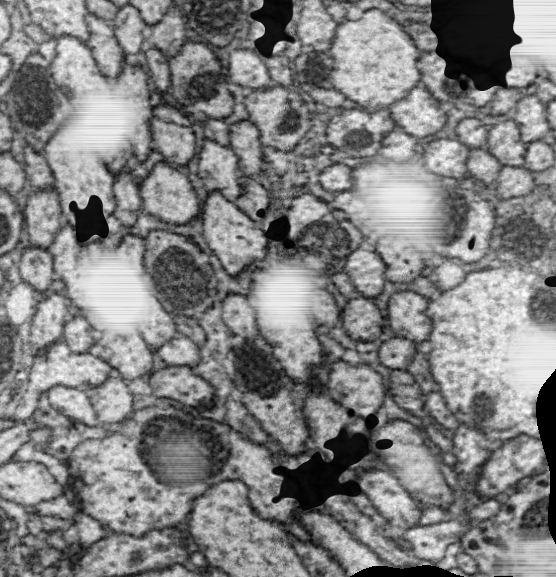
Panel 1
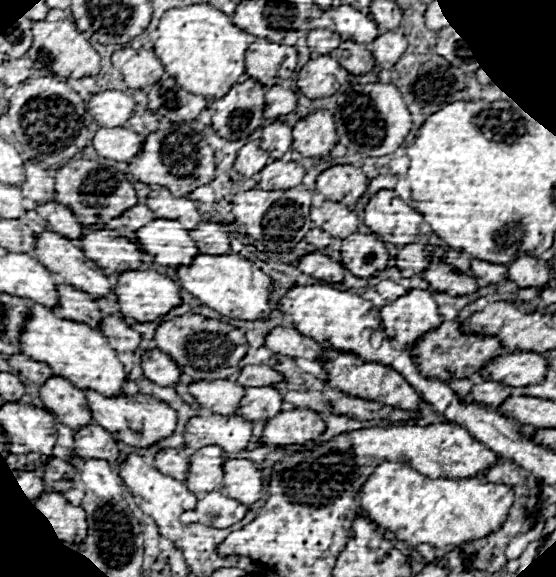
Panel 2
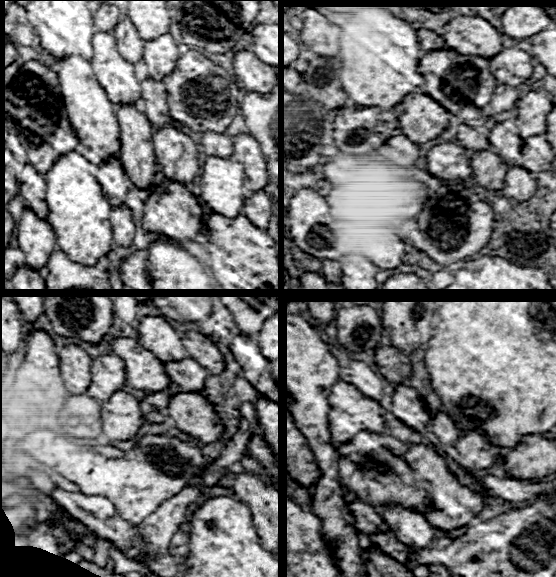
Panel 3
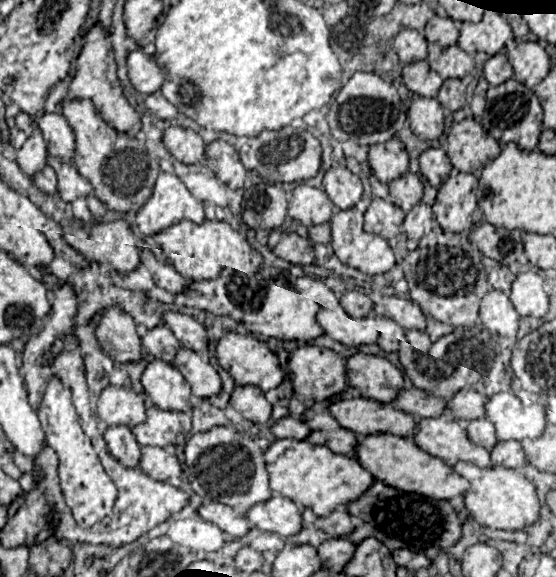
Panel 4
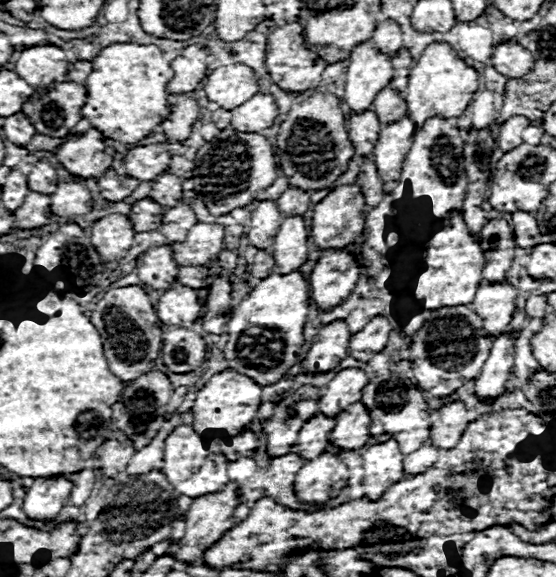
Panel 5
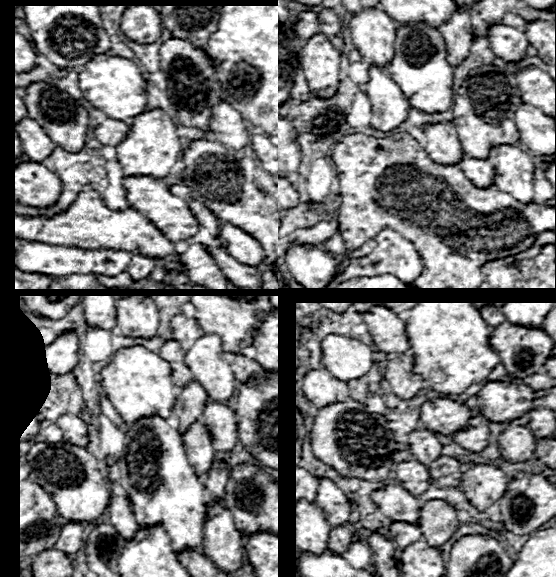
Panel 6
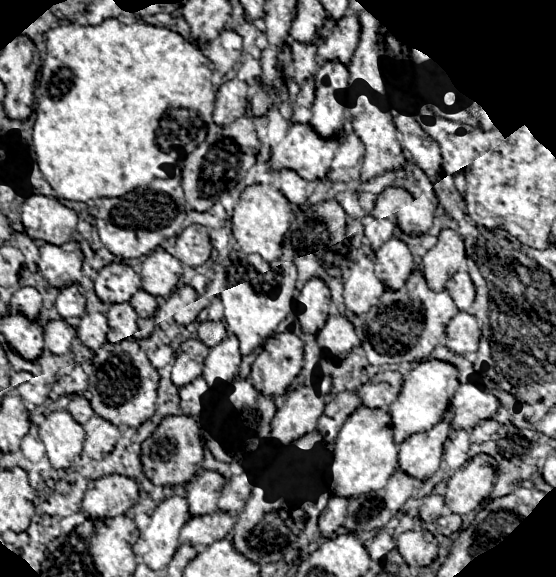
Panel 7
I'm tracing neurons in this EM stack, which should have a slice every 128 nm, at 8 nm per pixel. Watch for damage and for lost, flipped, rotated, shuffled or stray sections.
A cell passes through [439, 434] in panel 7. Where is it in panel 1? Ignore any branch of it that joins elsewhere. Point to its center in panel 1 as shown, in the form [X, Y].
[43, 218]

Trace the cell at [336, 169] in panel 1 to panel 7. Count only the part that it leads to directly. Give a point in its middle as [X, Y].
[58, 335]

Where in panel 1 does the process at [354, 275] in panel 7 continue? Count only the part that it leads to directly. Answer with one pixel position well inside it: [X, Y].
[157, 325]

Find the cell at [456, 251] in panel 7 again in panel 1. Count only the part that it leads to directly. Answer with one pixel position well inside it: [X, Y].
[114, 402]

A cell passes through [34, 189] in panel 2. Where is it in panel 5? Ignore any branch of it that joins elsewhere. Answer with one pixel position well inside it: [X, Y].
[362, 128]

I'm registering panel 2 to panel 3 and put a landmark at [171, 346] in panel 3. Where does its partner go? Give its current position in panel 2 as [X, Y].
[247, 393]

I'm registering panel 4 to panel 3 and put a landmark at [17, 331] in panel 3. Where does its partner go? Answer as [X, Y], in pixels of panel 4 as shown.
[207, 528]

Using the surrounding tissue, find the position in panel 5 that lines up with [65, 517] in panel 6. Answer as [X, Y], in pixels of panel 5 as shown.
[527, 218]

